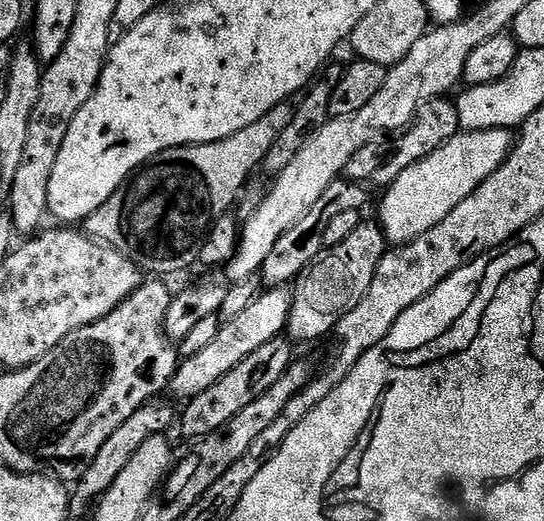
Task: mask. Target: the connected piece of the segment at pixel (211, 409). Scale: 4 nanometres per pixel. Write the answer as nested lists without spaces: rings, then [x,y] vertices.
[[[281,336],[270,340],[270,344],[262,344],[258,352],[250,352],[250,356],[246,356],[246,360],[238,364],[238,368],[230,368],[230,372],[226,372],[226,376],[222,376],[222,380],[217,380],[211,388],[206,388],[206,392],[183,403],[184,411],[181,409],[178,414],[178,430],[180,426],[188,440],[205,438],[223,430],[230,424],[230,420],[234,420],[234,416],[238,416],[238,412],[242,412],[242,408],[246,408],[246,404],[254,404],[254,400],[258,400],[258,396],[266,392],[266,388],[278,381],[278,376],[286,373],[294,361],[292,349],[293,343]]]

